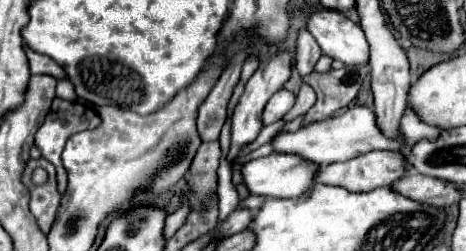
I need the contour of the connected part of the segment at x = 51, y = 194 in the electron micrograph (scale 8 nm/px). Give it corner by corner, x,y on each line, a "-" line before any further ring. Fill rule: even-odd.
38,159
38,161
28,161
24,173
22,173
22,183
30,189
30,211
32,215
36,217
40,229
44,233
50,231
54,219
56,219
56,209
60,205
60,193
56,189
56,171
54,171
54,165
52,163
46,163
44,159
-
36,167
42,167
46,169
48,173
48,181
42,183
42,185
34,185
32,183
32,173

